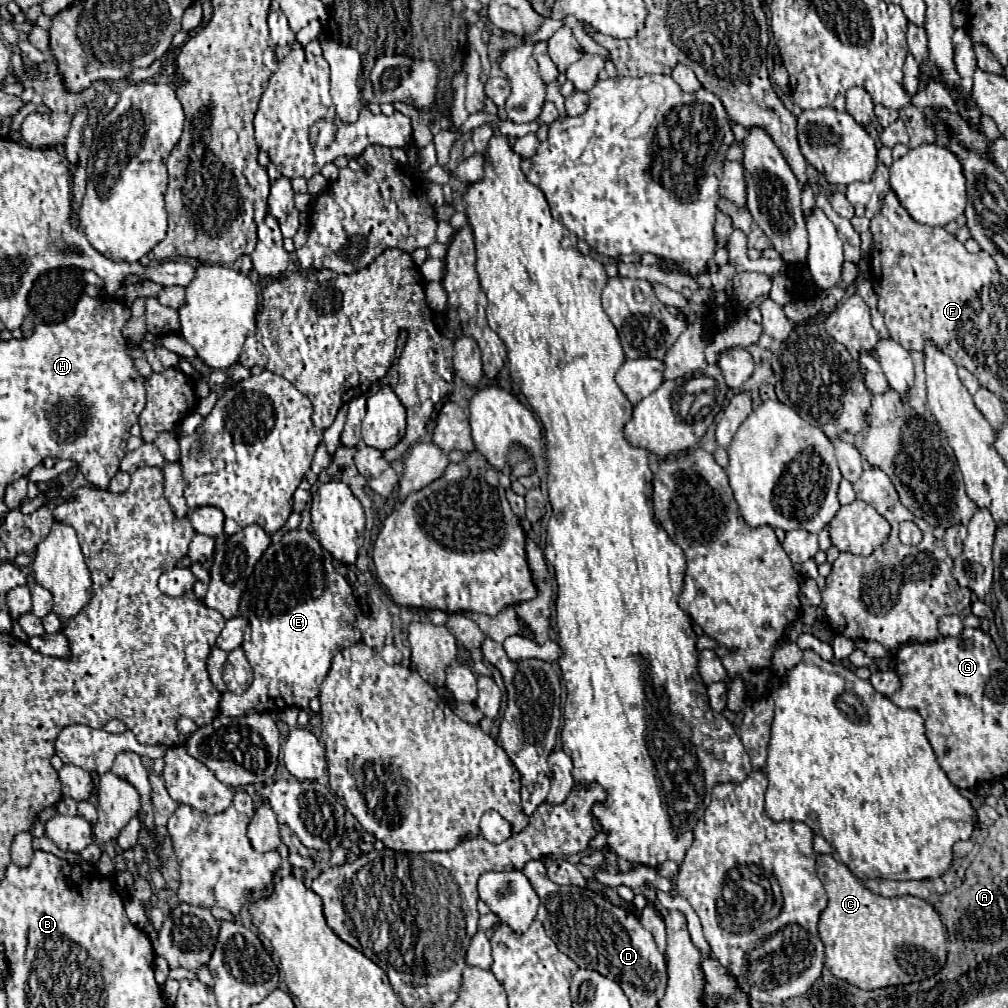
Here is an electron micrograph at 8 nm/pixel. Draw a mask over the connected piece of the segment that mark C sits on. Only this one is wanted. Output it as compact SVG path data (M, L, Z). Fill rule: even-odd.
M818 855L816 871L828 893L828 905L820 913L818 933L826 947L824 965L832 971L834 977L844 979L860 989L880 989L888 985L922 981L942 969L946 963L946 927L930 903L912 895L882 897L872 893L834 855Z

